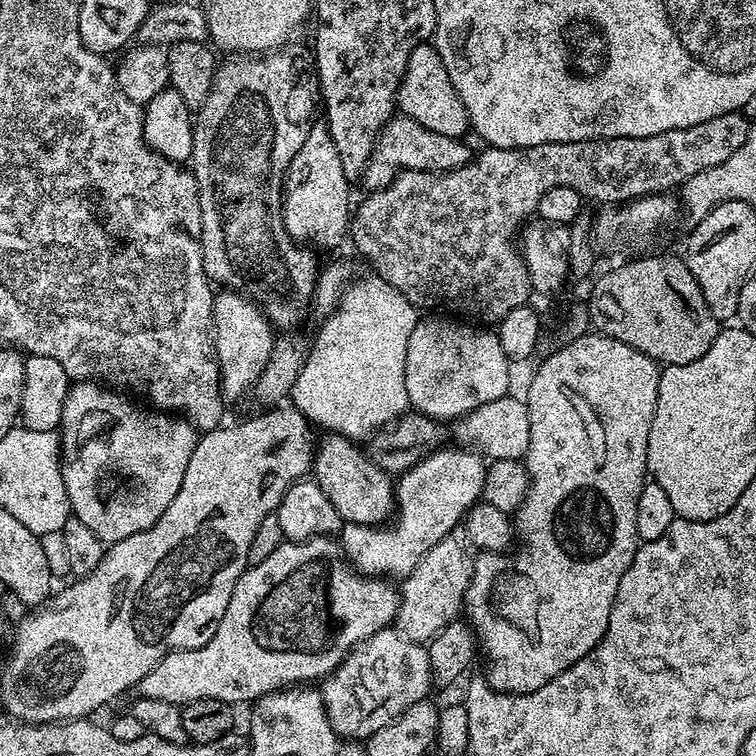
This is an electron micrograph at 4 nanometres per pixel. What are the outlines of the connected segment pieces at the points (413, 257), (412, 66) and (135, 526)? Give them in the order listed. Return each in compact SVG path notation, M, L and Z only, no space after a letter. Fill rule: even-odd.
M743 111L722 114L718 118L710 118L710 122L698 122L698 126L666 130L662 134L654 134L650 138L610 138L609 140L583 140L582 142L554 142L553 144L526 146L525 148L493 148L488 146L483 149L485 152L477 151L467 164L463 164L460 168L452 168L449 172L400 172L386 185L385 188L379 188L376 192L368 192L367 195L365 195L365 200L362 201L357 208L355 205L354 211L350 216L350 244L352 240L353 246L356 247L357 254L360 255L370 267L372 267L369 269L371 269L375 275L379 276L380 279L385 280L386 282L390 282L390 286L394 286L394 290L398 290L407 300L416 305L417 309L424 310L424 308L432 308L428 310L435 310L440 314L451 314L453 317L459 318L464 322L475 322L480 326L492 326L501 320L503 316L510 314L510 310L514 310L518 306L529 303L530 298L528 298L528 292L531 293L533 291L533 286L532 283L528 281L528 271L524 265L524 258L520 254L518 237L524 225L537 215L536 207L538 206L538 202L542 202L542 194L546 194L546 190L554 190L554 186L570 186L574 190L578 190L578 194L581 198L588 199L589 196L590 199L597 200L597 202L600 203L600 206L619 206L629 200L637 200L639 196L655 196L657 194L671 193L673 190L679 189L680 185L685 184L690 178L694 178L694 174L702 174L702 170L710 170L710 166L718 166L718 162L726 162L726 158L730 158L730 154L735 154L735 152L742 147L742 142L746 142L746 134L748 133L748 125L750 123L749 117L746 118L744 115L745 113Z
M428 42L417 46L410 54L408 69L396 91L396 106L403 115L426 126L426 130L434 130L434 134L460 138L470 128L466 106L462 106L462 98L458 98L458 90L454 90L454 82L450 82L450 74L446 74L438 50Z
M99 382L73 383L62 406L58 429L62 481L69 496L71 515L90 526L98 539L108 546L154 526L154 522L162 518L166 506L174 502L182 478L186 478L186 465L190 462L190 454L194 454L198 439L196 428L183 416L139 408L131 402L136 403Z

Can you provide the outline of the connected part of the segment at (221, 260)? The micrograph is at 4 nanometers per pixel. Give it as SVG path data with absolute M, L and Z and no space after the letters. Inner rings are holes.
M276 50L271 54L260 54L255 58L228 58L219 65L216 70L216 77L212 83L210 94L206 102L195 113L192 125L192 158L190 171L196 177L198 194L200 195L200 245L202 246L202 262L204 272L208 275L213 285L223 286L233 292L239 292L241 296L247 296L252 303L264 309L264 315L272 321L273 325L280 330L288 330L291 324L300 324L304 315L309 315L312 307L312 295L316 289L316 277L318 275L318 264L313 249L308 246L301 246L292 239L292 235L284 225L284 174L288 171L294 154L298 154L302 142L306 142L306 134L312 128L314 117L312 111L318 108L318 84L311 75L300 72L300 60L289 50Z

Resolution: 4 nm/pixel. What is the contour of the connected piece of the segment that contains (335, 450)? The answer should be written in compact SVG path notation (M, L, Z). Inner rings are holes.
M339 434L325 435L325 440L319 441L314 452L314 479L318 486L322 486L322 494L334 502L334 510L338 510L341 521L349 524L374 524L381 525L392 513L395 507L396 494L394 480L383 468L376 465L375 459L368 456L360 448L355 448L349 437Z

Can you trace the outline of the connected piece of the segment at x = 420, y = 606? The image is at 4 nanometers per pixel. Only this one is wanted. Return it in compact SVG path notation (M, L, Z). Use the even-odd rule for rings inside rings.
M457 530L446 534L446 538L442 538L442 542L438 542L438 546L434 546L430 550L426 550L426 554L422 554L422 562L418 562L418 566L414 566L414 570L410 570L410 574L404 577L398 588L400 605L396 611L394 627L400 635L407 640L429 642L461 615L464 607L464 594L472 577L472 560L470 555L468 556L468 552L470 553L470 545L463 531Z

